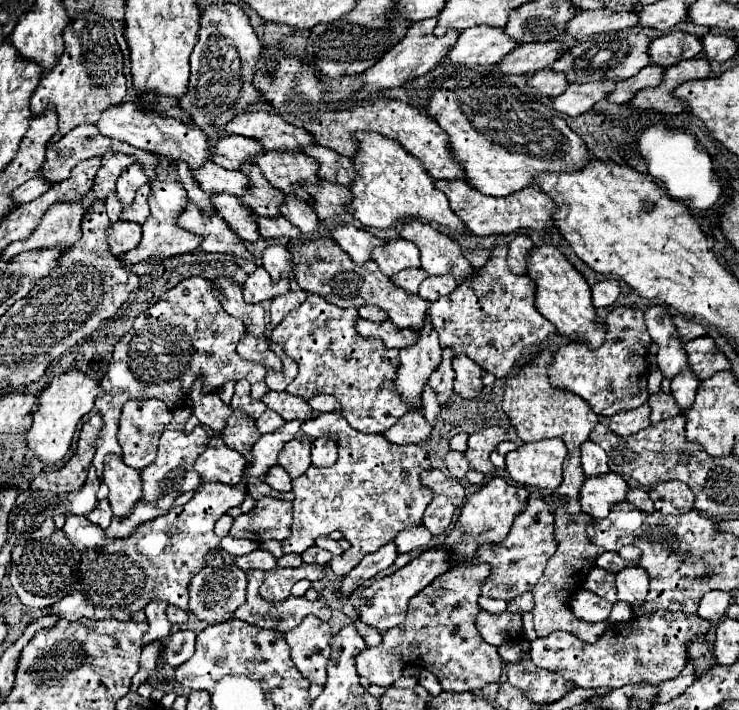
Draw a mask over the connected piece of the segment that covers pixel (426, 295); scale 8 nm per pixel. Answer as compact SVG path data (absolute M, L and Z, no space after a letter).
M445 275L445 277L427 277L423 279L421 287L419 287L419 297L425 299L425 301L435 301L443 295L449 295L453 293L457 287L457 281L451 279L451 275Z

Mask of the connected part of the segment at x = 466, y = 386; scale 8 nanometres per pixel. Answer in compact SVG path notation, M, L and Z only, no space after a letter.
M455 355L453 369L455 369L455 393L465 399L477 397L483 389L481 377L485 371L477 363L467 359L467 355Z

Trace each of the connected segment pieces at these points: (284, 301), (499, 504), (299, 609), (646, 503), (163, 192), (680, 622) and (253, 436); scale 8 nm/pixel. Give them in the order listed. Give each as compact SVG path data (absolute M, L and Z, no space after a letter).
M303 289L299 291L289 291L285 295L279 295L271 301L271 327L277 327L285 315L289 315L291 311L295 311L299 307L299 303L303 303L303 299L307 297L307 293Z
M493 477L487 485L483 485L477 493L473 493L467 499L467 503L463 505L451 533L447 535L447 553L449 553L449 559L451 559L451 569L445 571L443 575L435 577L423 591L419 591L409 601L405 621L399 627L393 627L393 629L385 631L381 645L365 649L363 653L357 655L357 673L361 677L369 679L369 683L373 683L373 685L391 687L393 681L403 675L403 667L415 665L415 667L425 667L427 671L431 671L439 679L443 691L453 691L453 693L477 691L485 683L499 681L503 659L501 659L501 655L497 653L495 647L491 647L489 643L483 641L483 637L479 635L479 631L475 627L475 619L481 611L481 607L479 607L481 587L491 573L491 565L489 563L475 563L473 557L477 555L479 547L491 545L491 543L501 543L507 537L507 533L513 525L513 519L519 513L523 513L525 507L527 507L527 495L529 495L529 491L525 487L509 483L503 477Z
M259 569L247 571L249 587L247 587L247 601L235 609L233 617L253 623L257 627L275 629L279 633L291 631L305 615L315 615L323 621L329 621L331 609L323 603L317 605L317 601L309 601L305 597L289 597L283 601L269 603L259 595L259 587L265 579L265 573Z
M631 489L631 491L627 493L627 501L633 503L635 507L639 507L639 511L645 511L645 513L653 513L653 511L655 511L649 495L647 495L643 489Z
M163 159L163 163L159 165L159 179L151 181L151 195L149 195L151 217L143 223L141 243L139 243L139 247L127 251L119 259L127 261L127 263L141 263L143 259L149 259L151 255L171 257L171 255L183 255L183 253L195 251L203 241L201 235L195 235L177 225L177 219L183 213L183 209L187 207L187 203L189 203L187 191L183 191L183 185L179 183L179 179L175 179L175 169L171 167L171 159Z
M655 611L647 615L639 615L629 619L627 623L621 623L621 627L611 625L595 643L585 643L577 635L567 631L555 631L547 637L537 637L531 641L531 661L537 667L555 671L563 675L567 681L575 683L577 687L623 687L623 685L635 685L635 683L651 683L657 685L667 679L675 679L683 667L685 667L685 645L699 633L707 633L711 629L711 623L705 619L699 619L699 615L683 615L683 613L671 613L671 611Z
M233 411L231 419L227 419L227 431L223 433L223 441L227 447L239 451L241 455L249 455L255 441L261 437L255 421L241 411Z

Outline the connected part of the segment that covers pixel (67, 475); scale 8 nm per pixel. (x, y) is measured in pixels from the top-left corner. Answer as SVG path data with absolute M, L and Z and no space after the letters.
M97 413L81 427L75 455L63 467L33 477L31 489L51 491L51 493L69 493L81 489L87 479L87 469L95 457L95 443L101 427L103 427L103 417Z

